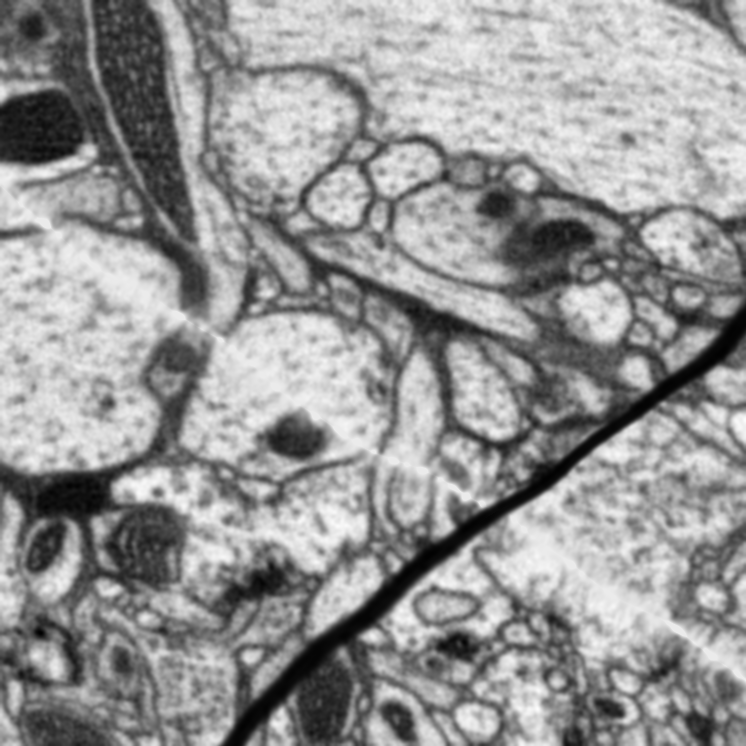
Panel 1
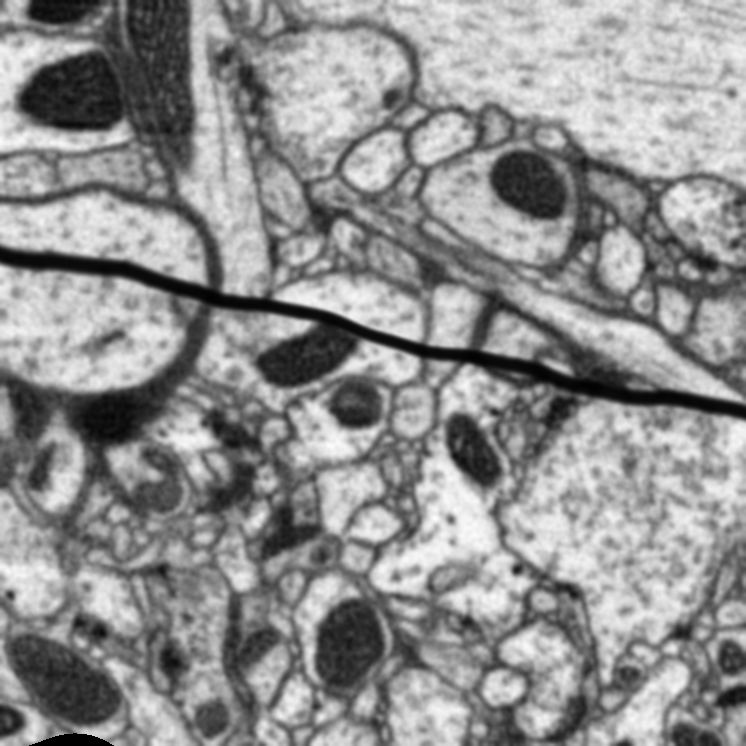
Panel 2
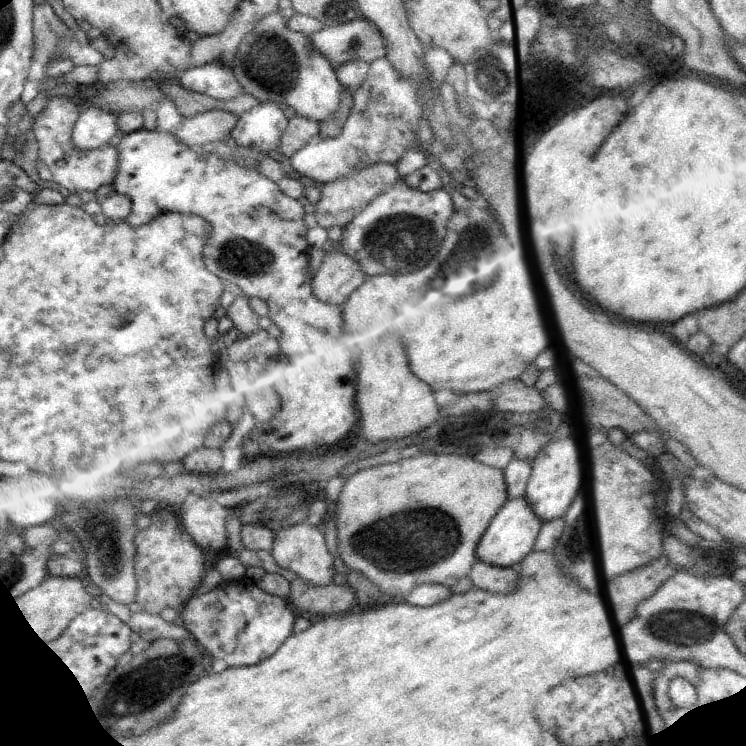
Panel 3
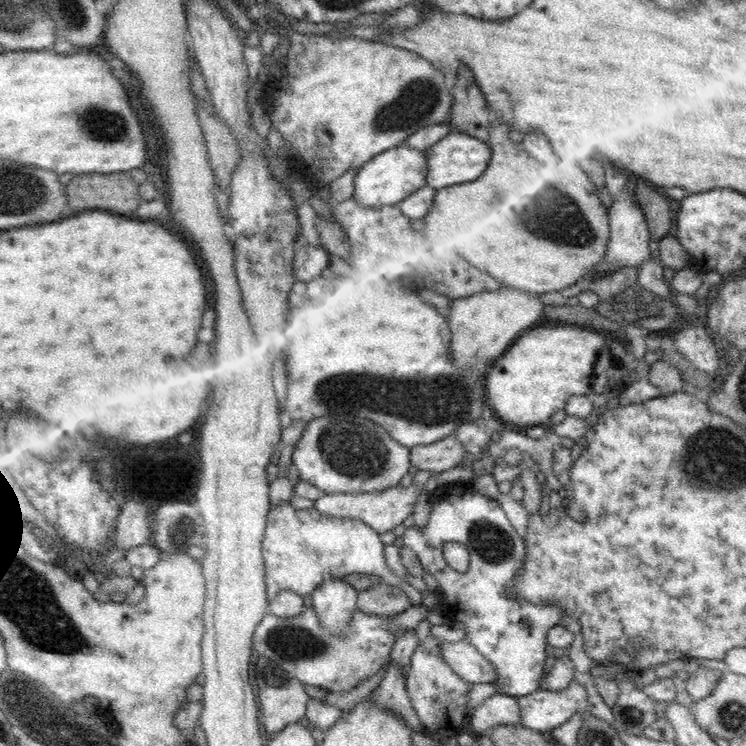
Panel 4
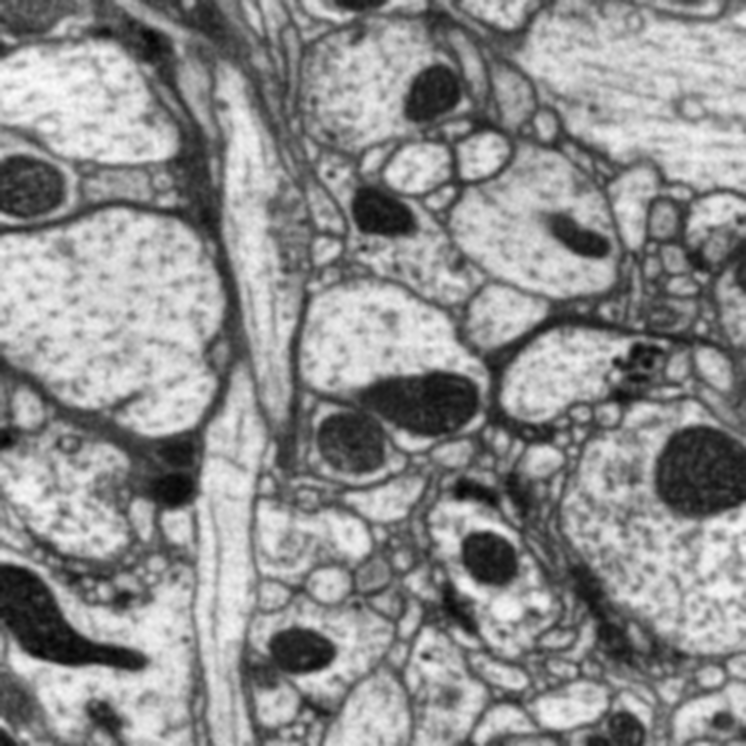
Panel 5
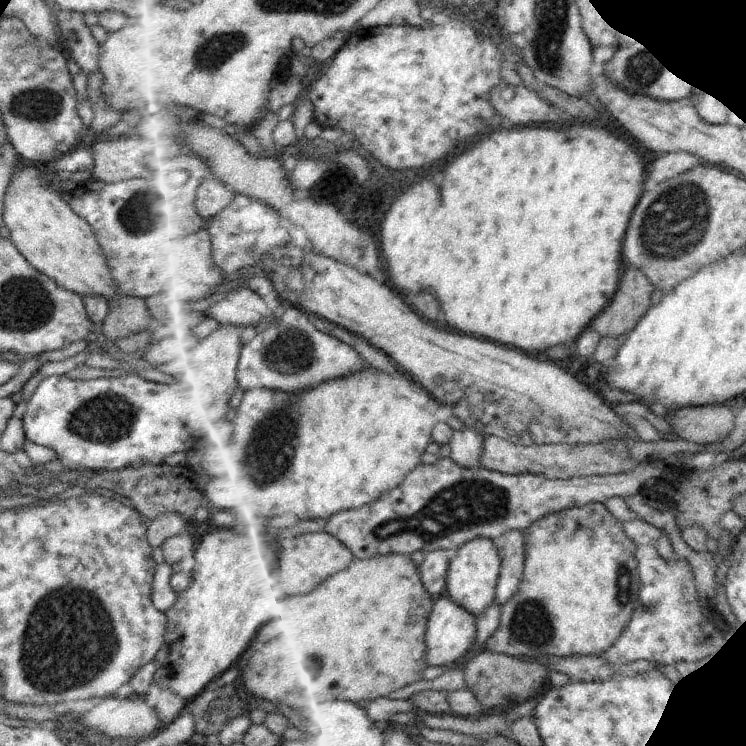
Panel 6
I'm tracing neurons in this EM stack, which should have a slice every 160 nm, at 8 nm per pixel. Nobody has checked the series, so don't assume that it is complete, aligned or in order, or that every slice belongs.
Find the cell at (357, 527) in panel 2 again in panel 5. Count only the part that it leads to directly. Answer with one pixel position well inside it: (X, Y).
(290, 543)

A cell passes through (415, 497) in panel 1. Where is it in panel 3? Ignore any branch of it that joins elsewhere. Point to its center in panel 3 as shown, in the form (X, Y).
(337, 278)

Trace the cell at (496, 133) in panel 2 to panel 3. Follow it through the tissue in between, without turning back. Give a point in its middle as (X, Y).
(501, 579)

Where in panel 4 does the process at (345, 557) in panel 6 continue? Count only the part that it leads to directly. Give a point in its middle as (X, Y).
(483, 327)

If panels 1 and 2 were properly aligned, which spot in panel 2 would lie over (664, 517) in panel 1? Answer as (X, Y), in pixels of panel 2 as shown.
(691, 487)

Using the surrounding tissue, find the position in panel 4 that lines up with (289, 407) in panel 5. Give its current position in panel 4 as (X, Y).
(296, 404)

